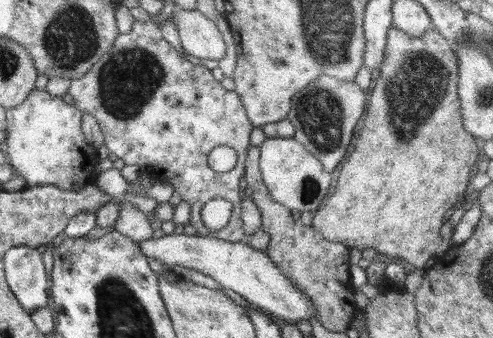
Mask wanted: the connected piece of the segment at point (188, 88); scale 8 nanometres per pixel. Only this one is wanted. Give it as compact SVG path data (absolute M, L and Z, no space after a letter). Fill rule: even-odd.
M135 21L133 23L133 28L131 33L120 33L115 38L115 43L113 47L102 55L101 59L97 60L97 63L89 69L89 71L82 75L79 79L71 79L70 86L68 89L71 97L75 100L75 107L78 110L81 110L82 113L89 113L89 115L93 115L95 119L98 121L98 125L100 130L103 133L104 137L104 145L109 149L109 152L115 154L117 160L122 160L125 165L137 165L140 167L142 174L150 175L154 181L167 181L167 183L171 183L174 191L181 195L182 200L187 200L187 203L191 205L191 219L190 224L188 226L189 231L201 235L203 237L213 236L215 238L224 239L225 241L229 241L231 243L235 243L237 241L244 240L247 236L244 234L243 222L241 219L241 208L245 205L239 196L241 193L241 178L244 177L244 167L247 156L247 150L249 149L249 136L251 130L254 128L248 115L246 114L246 109L240 100L239 95L235 91L227 91L221 84L218 82L212 71L209 70L205 66L194 65L189 62L187 58L183 57L175 48L173 48L161 35L161 28L155 22L149 21L142 23L141 21ZM219 146L227 146L231 149L234 149L237 155L236 166L231 169L231 171L226 171L225 173L219 173L214 169L209 167L208 157L209 153L213 151L214 147ZM212 199L224 199L230 201L232 203L232 214L228 224L223 227L223 229L218 229L217 231L209 231L205 225L203 225L203 221L201 221L201 208L205 203L211 201Z

